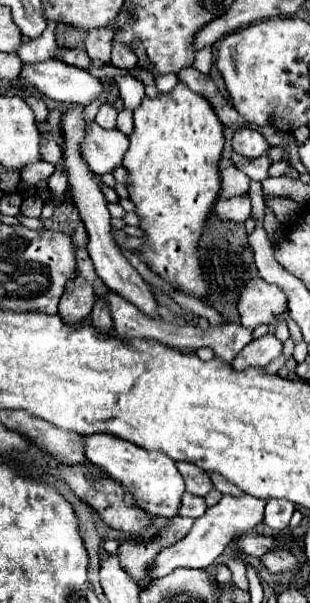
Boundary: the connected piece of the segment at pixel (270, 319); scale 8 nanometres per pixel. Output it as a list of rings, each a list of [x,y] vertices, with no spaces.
[[[250,279],[246,287],[242,287],[238,297],[238,313],[244,327],[254,329],[260,323],[276,323],[280,315],[288,311],[286,295],[280,287],[266,283],[264,279]]]

